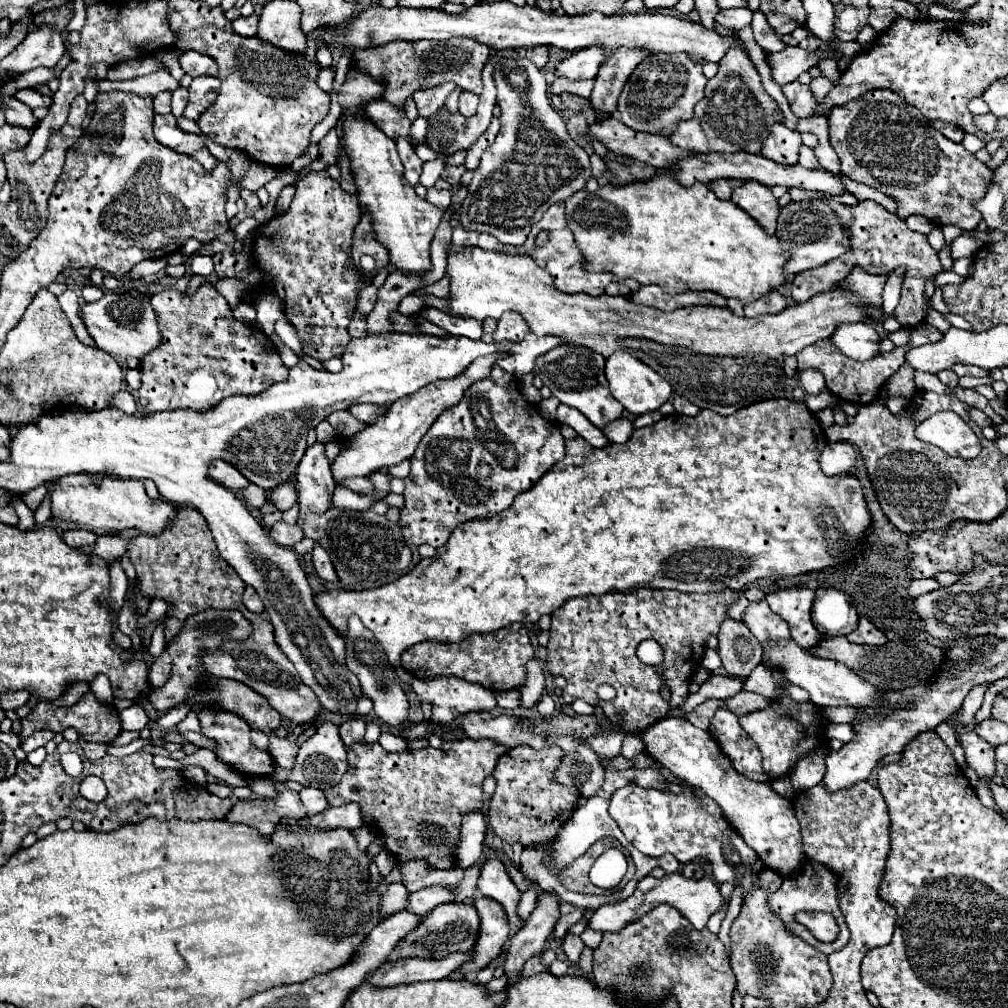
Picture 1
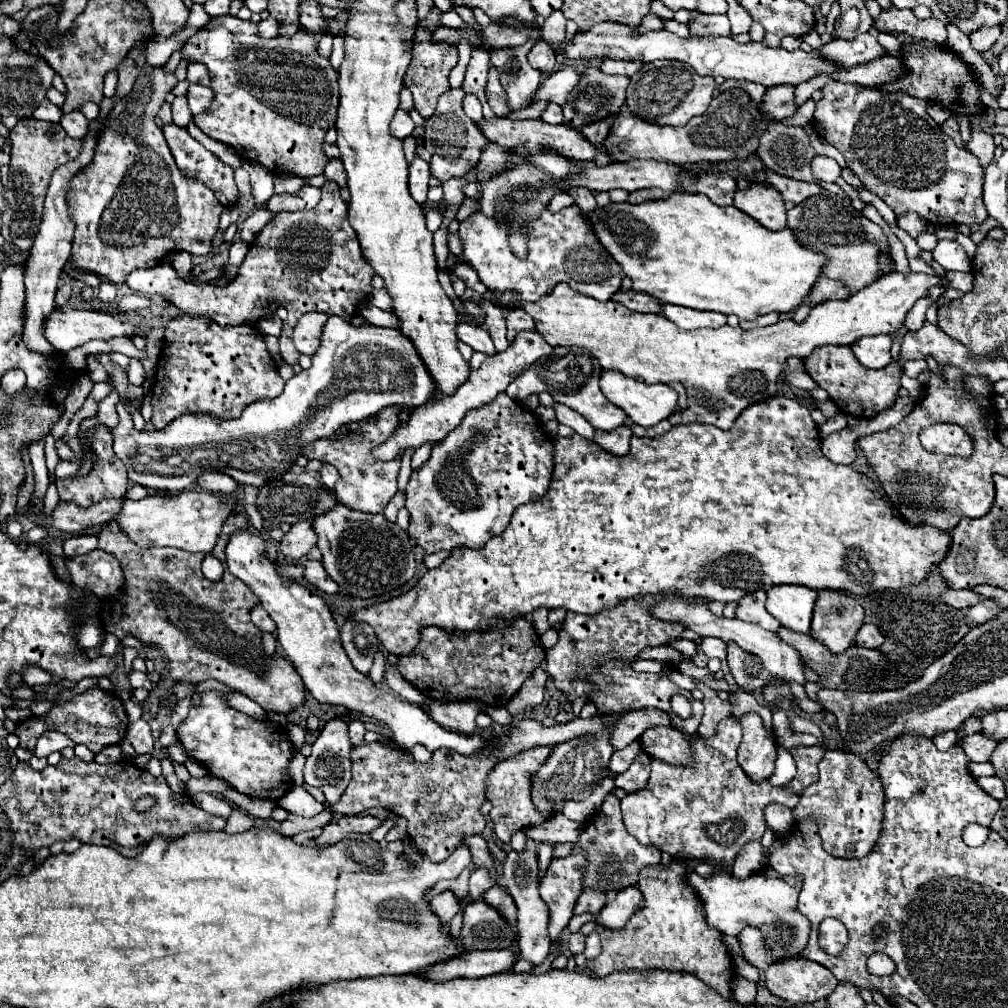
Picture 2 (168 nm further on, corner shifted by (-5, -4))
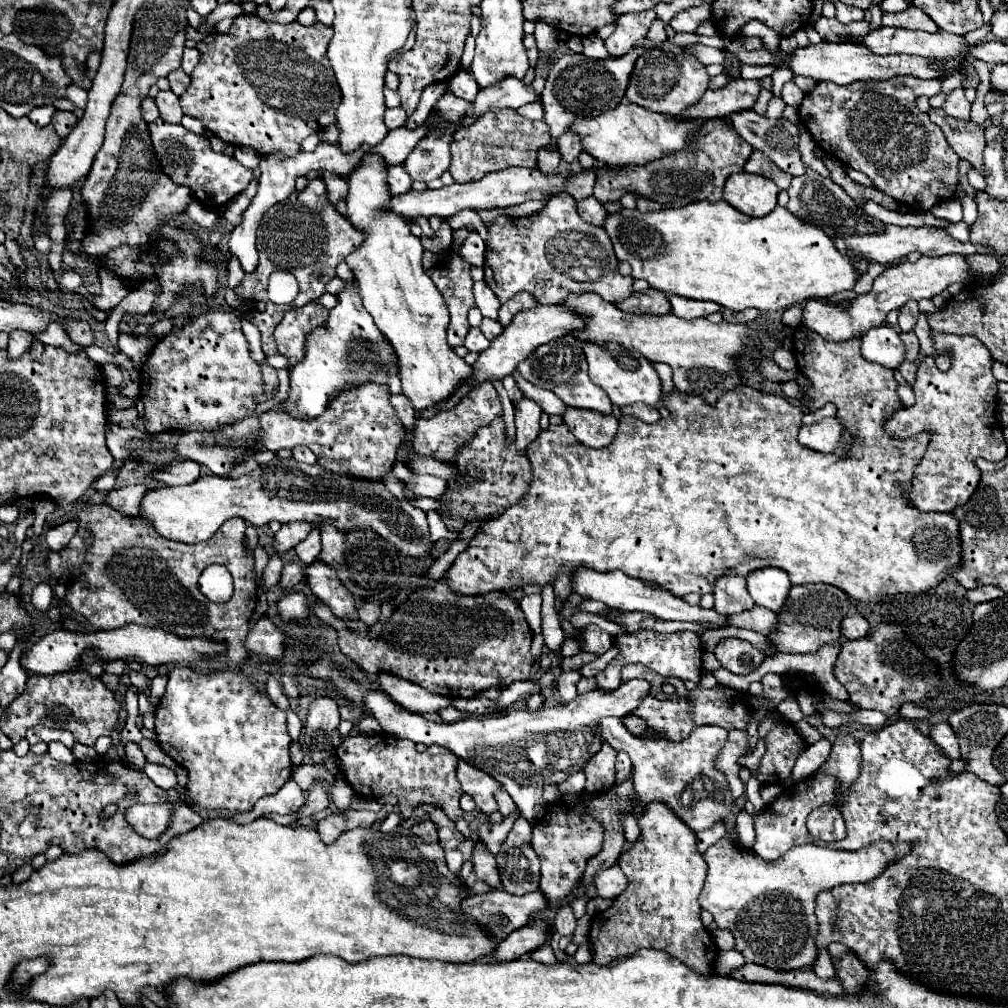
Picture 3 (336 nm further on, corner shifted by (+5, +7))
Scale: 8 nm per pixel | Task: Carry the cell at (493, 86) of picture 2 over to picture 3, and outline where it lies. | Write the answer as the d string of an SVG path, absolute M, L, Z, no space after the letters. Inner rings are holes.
M512 109L490 111L472 127L460 129L452 137L452 165L448 171L456 183L468 183L508 167L534 169L536 149L542 149L544 145L550 145L550 131L544 121L528 121Z

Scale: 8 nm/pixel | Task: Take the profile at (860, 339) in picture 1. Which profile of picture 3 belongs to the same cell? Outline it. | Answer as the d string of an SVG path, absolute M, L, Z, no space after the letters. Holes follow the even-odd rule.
M888 325L868 329L862 335L862 357L892 371L900 369L904 361L904 343L900 341L898 331Z

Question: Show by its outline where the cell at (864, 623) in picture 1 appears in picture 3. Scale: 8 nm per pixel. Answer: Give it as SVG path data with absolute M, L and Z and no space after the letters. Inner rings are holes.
M852 615L852 617L844 617L840 631L842 631L842 637L852 641L852 639L866 637L870 633L870 625L862 615Z

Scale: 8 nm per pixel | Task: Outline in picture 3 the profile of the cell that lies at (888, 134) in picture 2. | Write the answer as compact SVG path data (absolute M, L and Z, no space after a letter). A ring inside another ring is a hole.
M894 77L894 79L890 79L890 81L856 81L856 83L852 83L852 85L832 85L830 81L818 81L818 85L816 85L810 93L806 93L806 97L804 97L804 101L802 101L800 109L798 109L798 115L800 115L802 125L812 133L814 141L818 143L818 147L822 147L826 153L836 155L836 157L838 157L844 165L848 165L850 169L866 173L880 191L884 191L886 195L894 197L898 203L910 207L912 211L930 211L936 203L954 197L954 193L956 193L956 189L958 189L958 161L960 161L960 157L958 157L958 155L952 151L952 147L948 145L944 133L928 119L926 113L922 113L922 111L916 107L916 97L920 97L920 95L934 95L934 93L940 93L940 81L938 81L938 79L922 81L922 79L916 79L916 77ZM898 91L904 91L904 93L902 93L902 95L904 95L902 99L898 99Z

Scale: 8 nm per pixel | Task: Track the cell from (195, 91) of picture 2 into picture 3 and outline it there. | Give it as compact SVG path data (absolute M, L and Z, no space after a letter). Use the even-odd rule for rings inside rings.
M176 69L176 71L168 73L168 81L170 81L170 89L176 95L182 95L186 91L186 87L190 85L190 77L182 69Z

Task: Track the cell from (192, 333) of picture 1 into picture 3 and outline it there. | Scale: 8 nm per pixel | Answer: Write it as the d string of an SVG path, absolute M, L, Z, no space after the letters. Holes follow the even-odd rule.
M210 311L202 313L198 319L188 321L180 331L168 333L150 353L144 363L140 381L140 399L146 407L146 431L208 431L220 429L220 425L232 425L256 409L254 395L264 391L262 371L250 359L246 337L240 329L240 317L236 313Z

